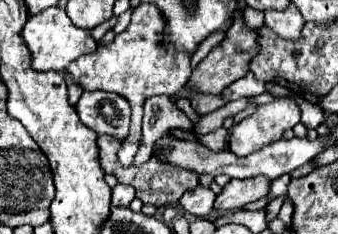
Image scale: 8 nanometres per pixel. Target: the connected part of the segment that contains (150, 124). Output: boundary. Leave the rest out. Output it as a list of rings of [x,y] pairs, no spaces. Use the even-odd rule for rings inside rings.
[[[151,96],[143,104],[143,144],[135,154],[133,166],[141,166],[143,162],[147,162],[153,154],[153,142],[165,136],[171,128],[191,130],[193,122],[187,120],[181,110],[177,110],[175,102],[169,96]]]

